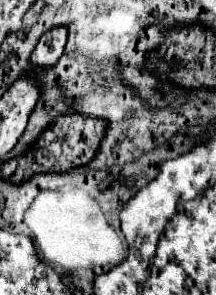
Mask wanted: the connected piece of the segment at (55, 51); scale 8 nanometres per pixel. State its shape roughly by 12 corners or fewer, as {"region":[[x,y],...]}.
{"region":[[67,28],[47,30],[31,56],[53,66],[63,54]]}

